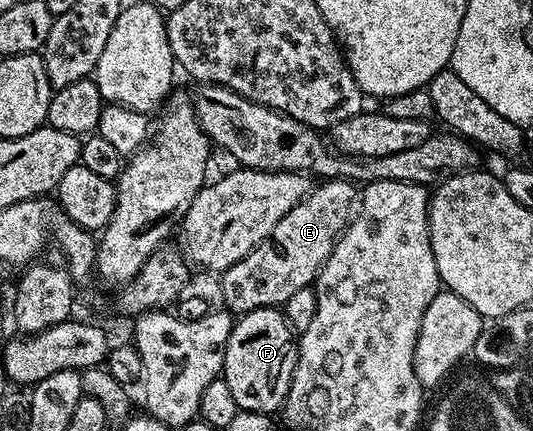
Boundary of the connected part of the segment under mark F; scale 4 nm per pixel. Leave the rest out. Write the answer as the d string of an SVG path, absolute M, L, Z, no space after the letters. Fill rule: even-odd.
M280 307L251 310L234 323L225 347L223 379L240 411L273 414L276 408L284 409L296 365L297 340Z

